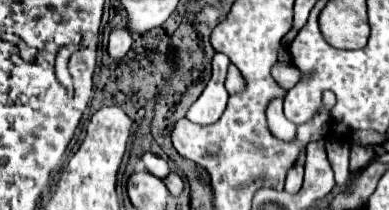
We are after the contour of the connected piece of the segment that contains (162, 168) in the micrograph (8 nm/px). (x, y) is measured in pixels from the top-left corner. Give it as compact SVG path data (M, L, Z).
M144 152L144 154L142 154L142 162L144 162L144 166L148 168L148 172L154 174L154 176L158 176L158 178L168 176L168 172L170 172L168 162L166 162L164 158L152 154L152 152Z

